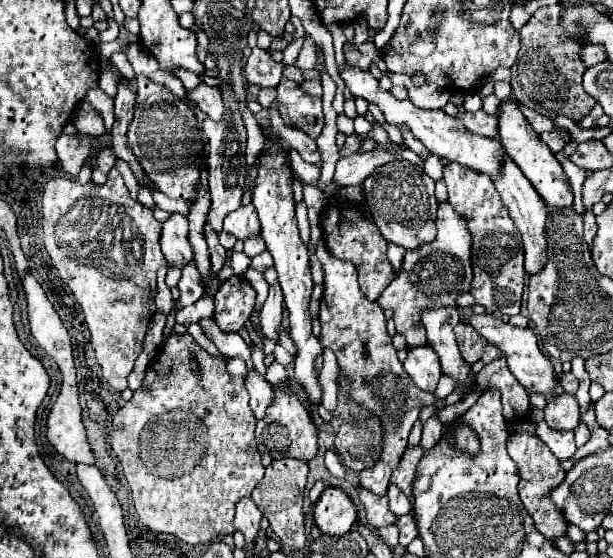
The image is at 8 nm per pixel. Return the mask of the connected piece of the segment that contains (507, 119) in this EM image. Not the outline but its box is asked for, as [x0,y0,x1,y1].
[498,97,574,207]

